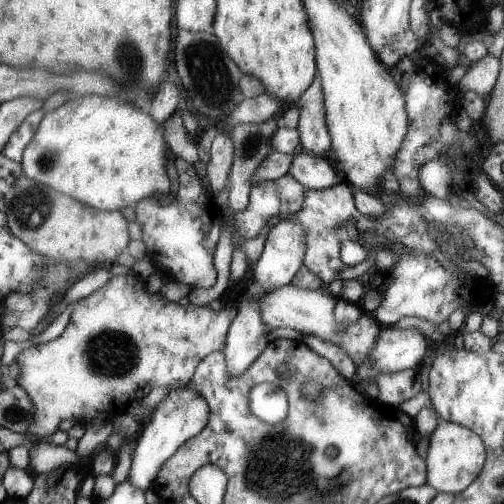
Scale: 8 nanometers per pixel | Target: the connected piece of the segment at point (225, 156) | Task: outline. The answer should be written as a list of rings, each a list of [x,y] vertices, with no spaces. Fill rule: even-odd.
[[[218,132],[210,148],[210,160],[207,162],[208,182],[215,195],[230,184],[229,174],[235,162],[235,144],[230,136]]]

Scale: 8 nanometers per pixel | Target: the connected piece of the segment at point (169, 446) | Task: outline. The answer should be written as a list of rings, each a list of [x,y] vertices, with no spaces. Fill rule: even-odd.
[[[194,387],[170,389],[166,398],[157,404],[148,423],[144,424],[142,437],[137,443],[129,470],[129,480],[141,489],[150,488],[166,460],[186,440],[205,430],[209,424],[211,408],[207,400]]]

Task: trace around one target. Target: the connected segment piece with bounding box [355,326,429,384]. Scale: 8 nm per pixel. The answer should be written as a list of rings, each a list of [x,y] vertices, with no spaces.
[[[387,327],[381,330],[378,340],[369,353],[369,356],[357,368],[356,381],[360,378],[361,383],[374,381],[375,378],[386,371],[399,371],[414,368],[416,365],[421,366],[422,358],[428,350],[429,335],[423,334],[416,327],[411,328],[394,328]]]

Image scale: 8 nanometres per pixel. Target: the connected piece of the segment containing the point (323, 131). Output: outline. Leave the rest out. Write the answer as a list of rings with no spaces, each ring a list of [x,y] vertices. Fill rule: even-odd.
[[[319,76],[298,100],[300,149],[318,156],[329,155],[332,137],[326,128],[325,93]]]

